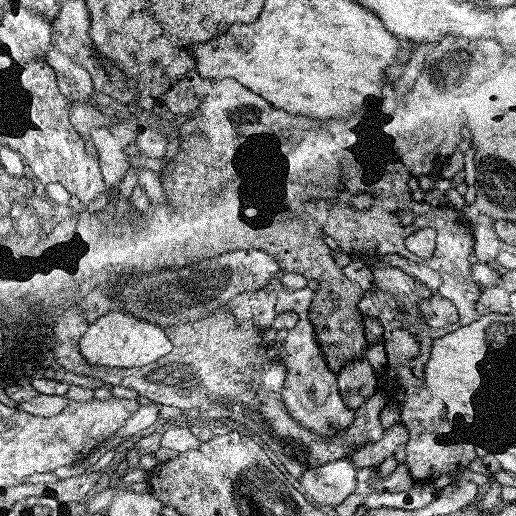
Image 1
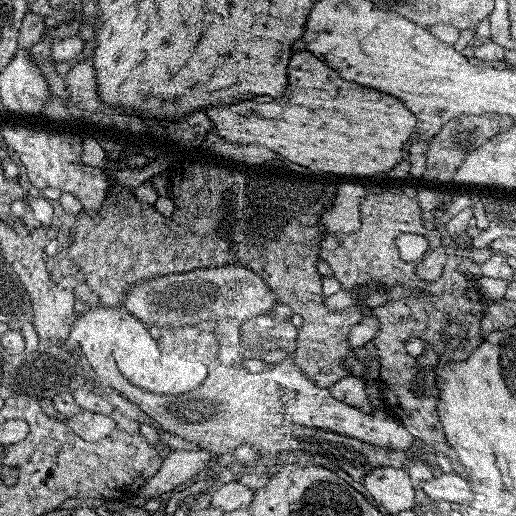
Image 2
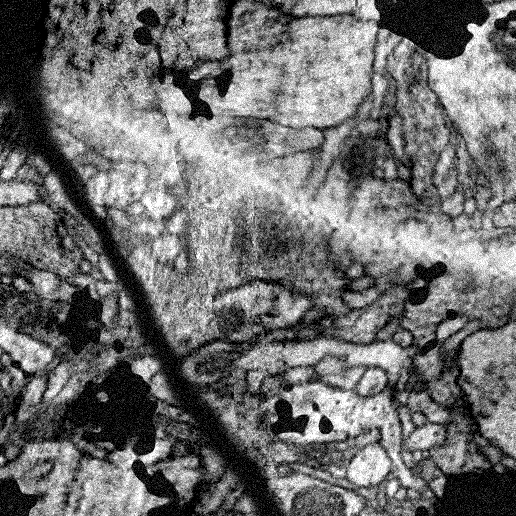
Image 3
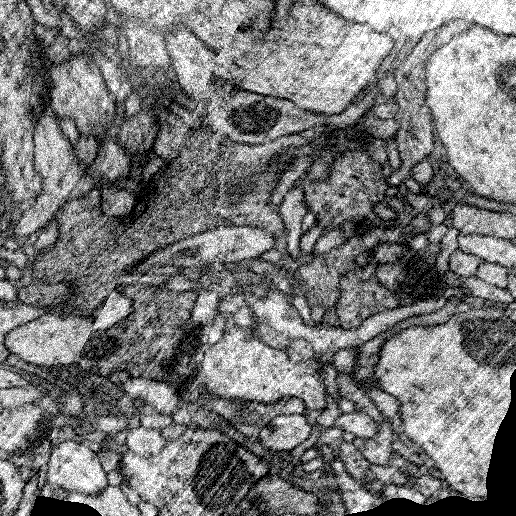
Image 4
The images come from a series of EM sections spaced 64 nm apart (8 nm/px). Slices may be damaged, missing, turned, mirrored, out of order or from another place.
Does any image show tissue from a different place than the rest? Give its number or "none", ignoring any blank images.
none

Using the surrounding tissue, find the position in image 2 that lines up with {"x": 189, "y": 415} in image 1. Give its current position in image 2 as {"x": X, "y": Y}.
{"x": 238, "y": 463}

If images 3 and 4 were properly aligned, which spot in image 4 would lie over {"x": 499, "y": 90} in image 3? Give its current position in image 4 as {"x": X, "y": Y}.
{"x": 492, "y": 125}

